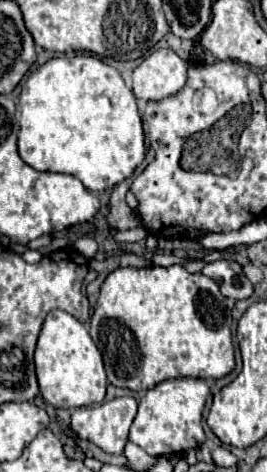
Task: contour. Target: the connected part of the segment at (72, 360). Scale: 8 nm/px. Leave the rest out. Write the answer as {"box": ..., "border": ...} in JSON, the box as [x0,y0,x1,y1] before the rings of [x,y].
{"box":[35,309,107,409],"border":[[[53,309],[45,317],[35,349],[35,369],[43,401],[57,409],[101,403],[106,395],[107,376],[97,345],[85,325],[61,309]]]}

